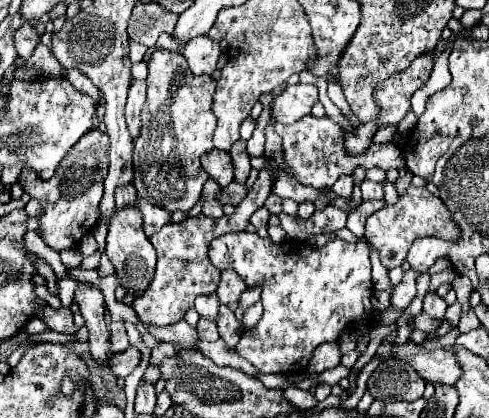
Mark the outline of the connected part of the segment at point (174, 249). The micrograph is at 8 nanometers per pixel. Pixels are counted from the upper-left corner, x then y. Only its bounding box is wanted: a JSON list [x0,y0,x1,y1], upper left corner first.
[134,160,274,326]

